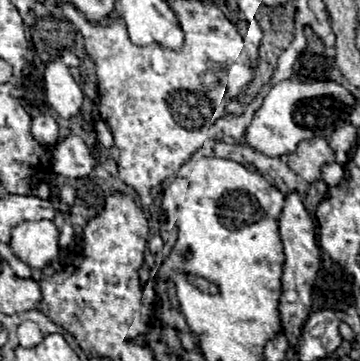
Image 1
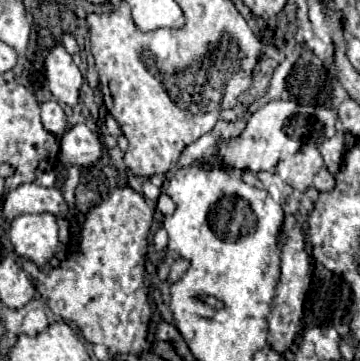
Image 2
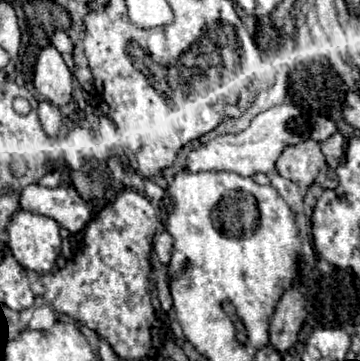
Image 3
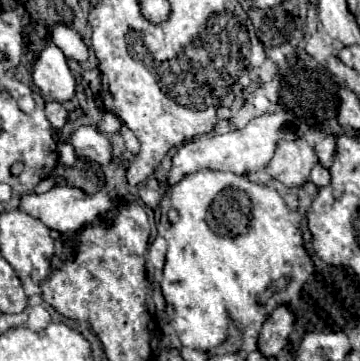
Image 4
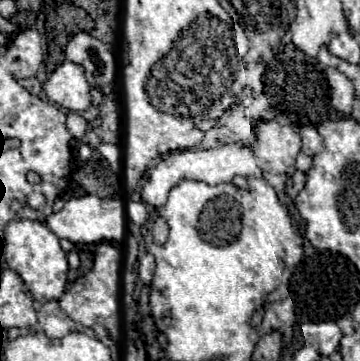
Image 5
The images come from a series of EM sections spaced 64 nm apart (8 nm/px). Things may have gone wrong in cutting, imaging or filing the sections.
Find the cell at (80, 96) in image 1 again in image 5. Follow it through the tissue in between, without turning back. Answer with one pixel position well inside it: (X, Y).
(66, 87)

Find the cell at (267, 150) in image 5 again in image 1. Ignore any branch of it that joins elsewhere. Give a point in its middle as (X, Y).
(307, 160)

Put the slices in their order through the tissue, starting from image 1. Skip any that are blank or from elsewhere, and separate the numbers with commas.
1, 2, 3, 4, 5

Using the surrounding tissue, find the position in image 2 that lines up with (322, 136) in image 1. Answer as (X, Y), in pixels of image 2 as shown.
(317, 148)

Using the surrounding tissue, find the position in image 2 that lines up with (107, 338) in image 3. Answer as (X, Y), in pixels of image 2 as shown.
(102, 340)

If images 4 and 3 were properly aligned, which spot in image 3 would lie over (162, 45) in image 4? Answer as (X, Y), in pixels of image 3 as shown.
(157, 47)

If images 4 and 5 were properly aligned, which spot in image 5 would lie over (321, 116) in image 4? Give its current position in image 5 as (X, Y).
(310, 104)

